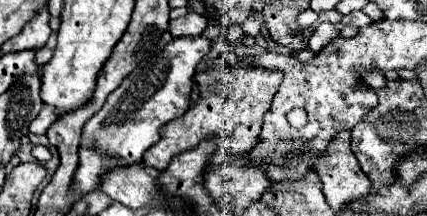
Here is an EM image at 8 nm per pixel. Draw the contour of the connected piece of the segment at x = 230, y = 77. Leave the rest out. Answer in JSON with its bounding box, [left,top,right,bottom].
[144,55,282,169]

